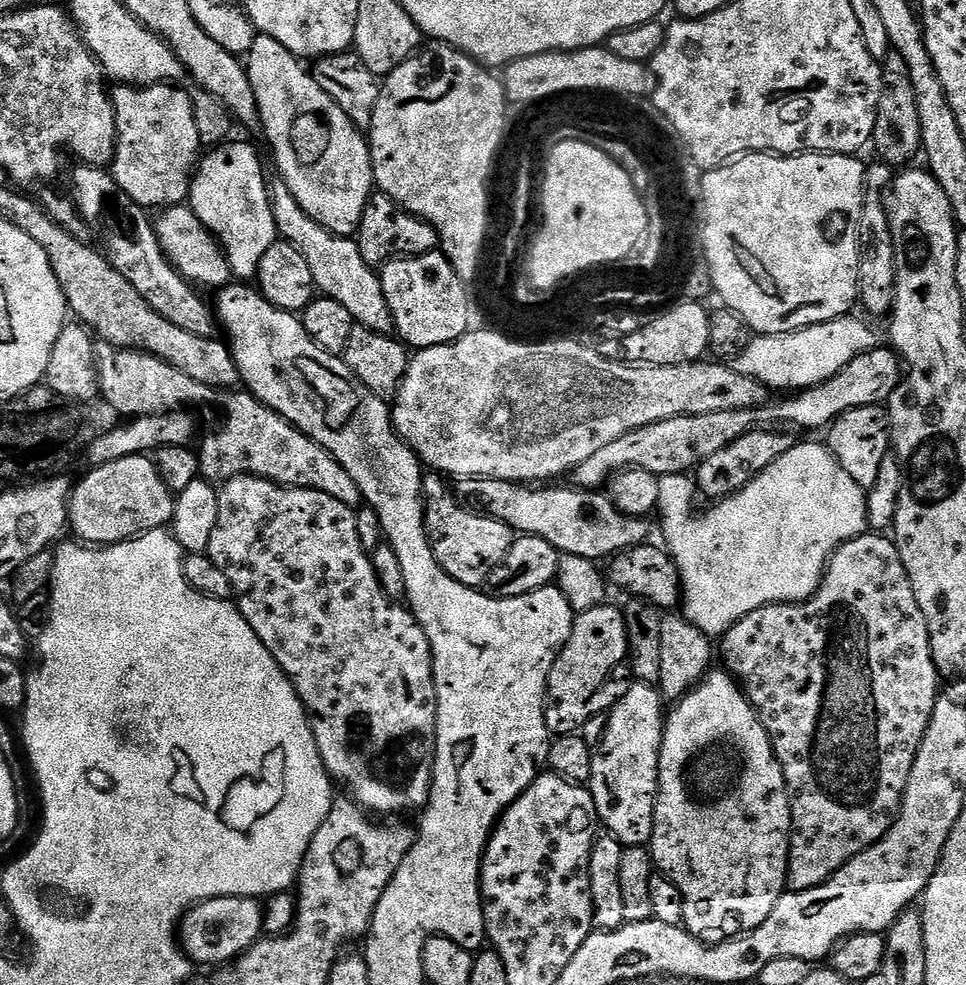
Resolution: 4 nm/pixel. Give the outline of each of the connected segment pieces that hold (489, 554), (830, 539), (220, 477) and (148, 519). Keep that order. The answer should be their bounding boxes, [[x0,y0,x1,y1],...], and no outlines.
[[424,474,514,588],[658,442,869,638],[198,390,362,510],[68,455,176,546]]

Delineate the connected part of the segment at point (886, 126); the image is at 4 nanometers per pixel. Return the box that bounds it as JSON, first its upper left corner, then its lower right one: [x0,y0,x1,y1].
[871,51,922,170]

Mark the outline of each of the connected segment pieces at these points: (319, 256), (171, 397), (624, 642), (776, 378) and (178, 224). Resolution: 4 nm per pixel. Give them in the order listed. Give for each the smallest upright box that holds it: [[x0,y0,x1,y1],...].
[[270,178,394,333],[98,350,218,418],[544,602,633,737],[730,314,878,390],[154,203,233,290]]

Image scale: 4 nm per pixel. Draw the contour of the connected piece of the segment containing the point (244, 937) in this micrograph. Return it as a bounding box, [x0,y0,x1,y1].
[178,896,265,966]

